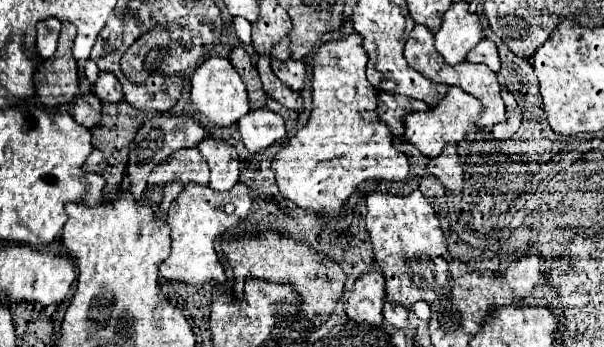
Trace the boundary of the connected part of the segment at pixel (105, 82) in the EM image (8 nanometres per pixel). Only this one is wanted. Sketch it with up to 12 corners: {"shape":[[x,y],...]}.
{"shape":[[100,72],[94,92],[102,102],[122,100],[114,74]]}

